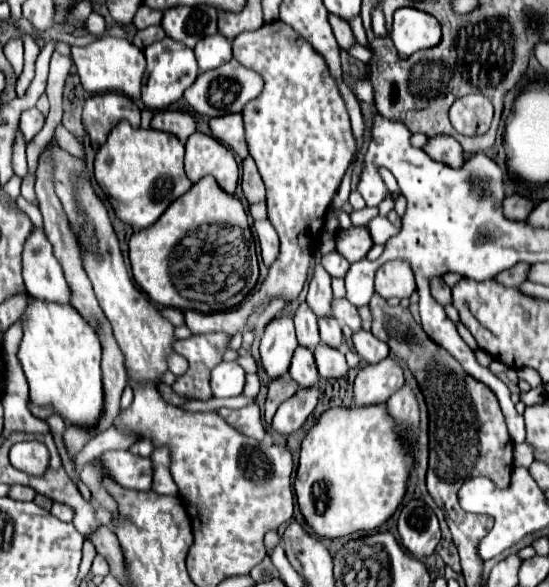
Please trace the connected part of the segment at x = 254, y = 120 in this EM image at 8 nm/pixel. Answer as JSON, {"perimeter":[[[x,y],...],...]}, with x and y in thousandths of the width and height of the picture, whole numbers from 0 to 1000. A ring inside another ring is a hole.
{"perimeter":[[[501,36],[468,53],[443,56],[424,66],[424,97],[483,135],[475,162],[443,186],[443,203],[454,264],[464,271],[483,308],[486,366],[508,400],[512,421],[508,441],[490,455],[475,492],[435,523],[377,537],[333,530],[337,557],[355,571],[388,564],[428,571],[450,557],[454,537],[472,530],[497,506],[519,506],[526,516],[548,499],[566,448],[566,421],[581,404],[592,380],[588,370],[647,261],[636,196],[614,141],[588,94],[537,49],[515,36]]]}

